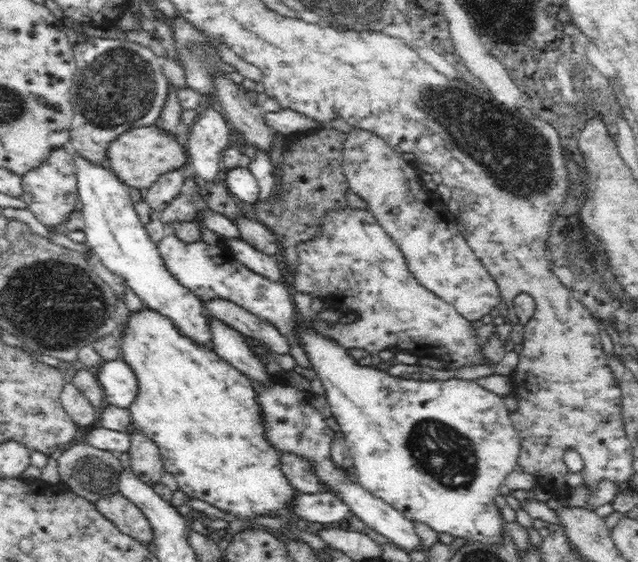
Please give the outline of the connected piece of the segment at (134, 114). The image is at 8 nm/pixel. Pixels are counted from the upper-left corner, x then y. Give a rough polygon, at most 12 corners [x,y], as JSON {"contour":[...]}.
{"contour":[[75,43],[75,154],[156,125],[172,86],[140,43]]}

